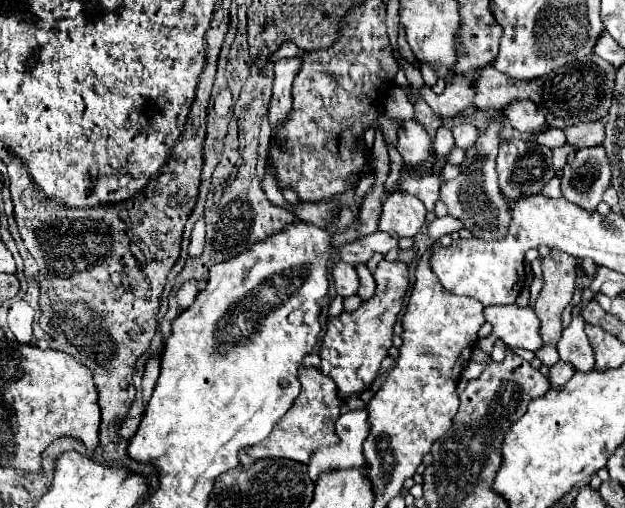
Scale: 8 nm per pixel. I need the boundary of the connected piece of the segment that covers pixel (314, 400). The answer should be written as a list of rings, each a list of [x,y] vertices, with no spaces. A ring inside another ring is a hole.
[[[301,367],[299,369],[299,383],[301,383],[301,393],[295,399],[293,407],[285,413],[281,423],[273,427],[271,435],[257,443],[257,447],[249,447],[249,451],[243,451],[243,459],[249,459],[251,463],[257,459],[267,459],[267,457],[277,457],[277,459],[291,459],[297,463],[307,463],[309,455],[317,451],[321,445],[337,445],[337,433],[335,433],[335,421],[341,415],[343,403],[337,399],[337,387],[333,379],[321,375],[319,369],[313,367]]]

